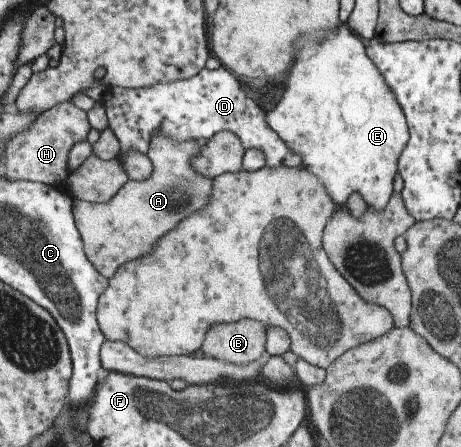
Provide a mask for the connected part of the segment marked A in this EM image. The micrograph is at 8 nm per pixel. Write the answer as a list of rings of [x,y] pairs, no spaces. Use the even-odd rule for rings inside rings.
[[[154,132],[147,153],[152,164],[152,176],[147,180],[132,181],[104,204],[73,200],[73,218],[82,238],[88,260],[99,274],[110,279],[118,268],[142,256],[148,256],[180,222],[194,212],[200,212],[212,194],[214,180],[198,174],[192,160],[200,156],[206,140],[172,140],[162,132]]]

